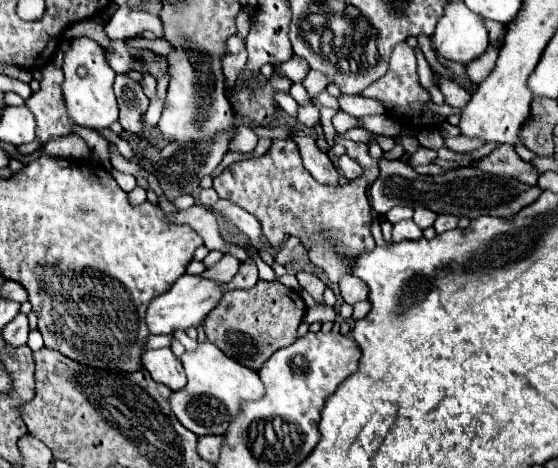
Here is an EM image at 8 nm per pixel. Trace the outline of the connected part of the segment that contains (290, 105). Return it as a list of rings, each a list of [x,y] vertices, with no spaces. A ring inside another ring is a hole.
[[[274,93],[274,101],[292,117],[296,117],[296,109],[298,109],[298,103],[288,95],[288,93]]]

